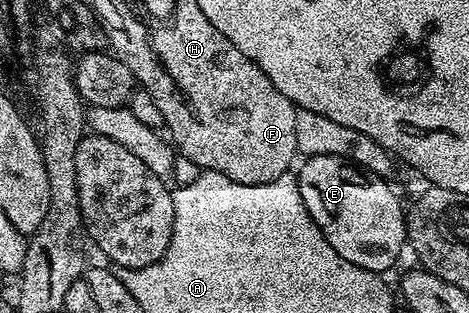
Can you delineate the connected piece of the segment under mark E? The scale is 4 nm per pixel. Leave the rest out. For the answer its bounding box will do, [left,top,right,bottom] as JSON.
[296,156,408,274]

